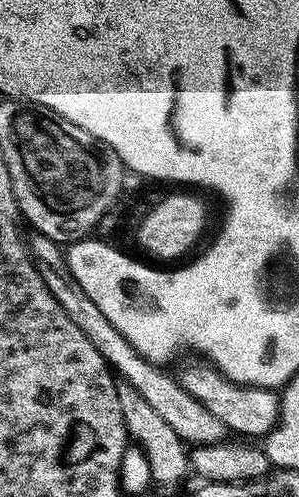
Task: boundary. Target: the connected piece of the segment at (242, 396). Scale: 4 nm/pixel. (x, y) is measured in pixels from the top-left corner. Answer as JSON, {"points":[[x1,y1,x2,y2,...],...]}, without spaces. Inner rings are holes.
{"points":[[197,360,201,362,189,362,182,368,179,373,179,381,191,396,195,396,195,400,199,400,199,404,203,404,210,409,219,420,223,420,228,431,233,430,245,440,261,440,265,435,269,434,277,427,277,419,281,417,281,396,276,389,268,386,241,386,238,382,232,382,230,378,225,377,212,362,208,360]]}

